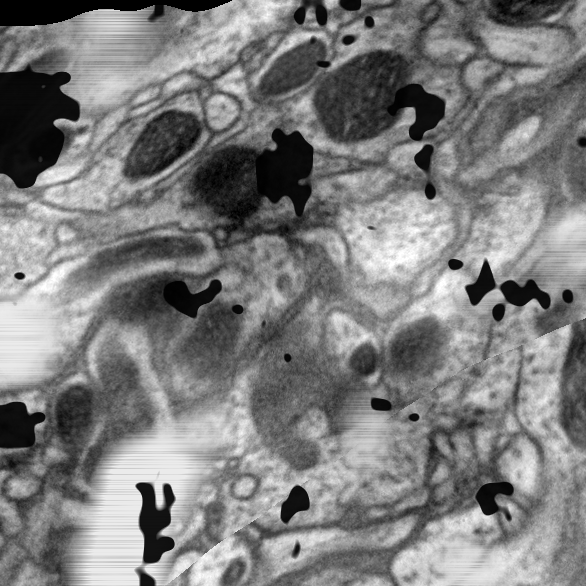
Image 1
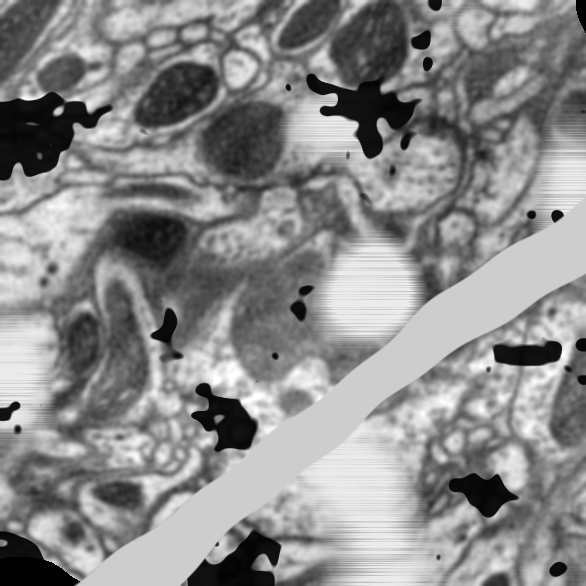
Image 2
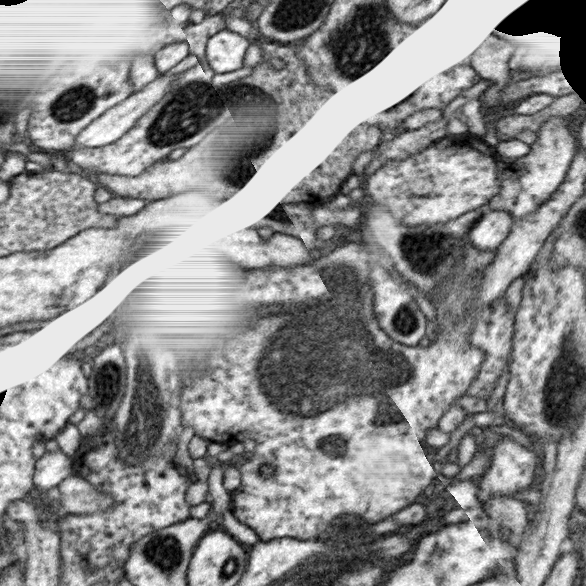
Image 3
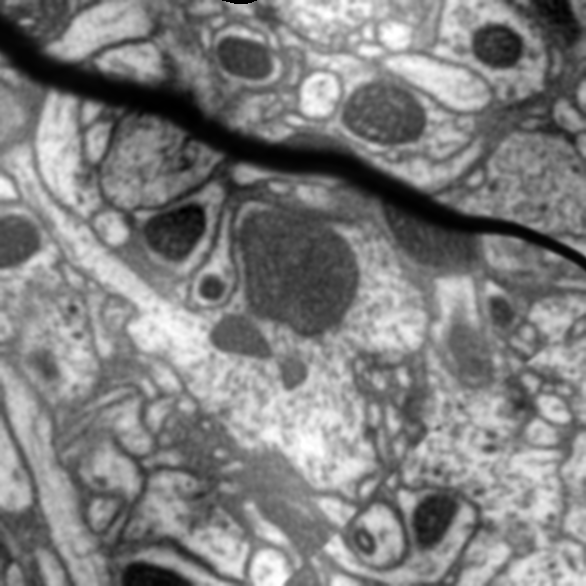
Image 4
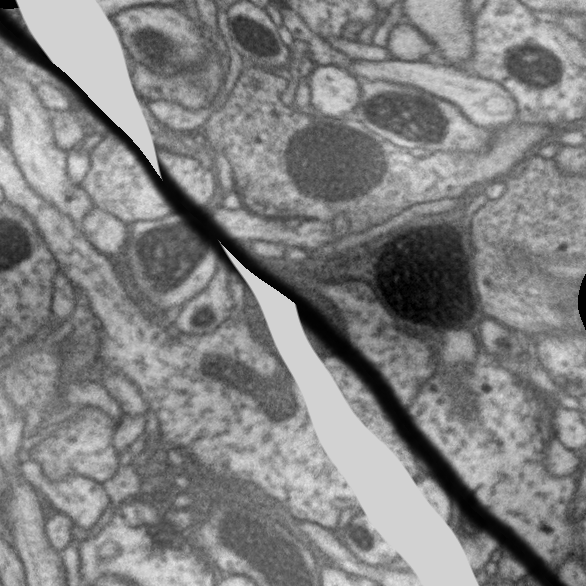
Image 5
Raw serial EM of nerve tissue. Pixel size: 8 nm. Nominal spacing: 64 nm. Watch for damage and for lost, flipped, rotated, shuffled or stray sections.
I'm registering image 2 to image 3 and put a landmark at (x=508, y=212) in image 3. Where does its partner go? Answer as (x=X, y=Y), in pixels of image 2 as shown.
(x=474, y=207)

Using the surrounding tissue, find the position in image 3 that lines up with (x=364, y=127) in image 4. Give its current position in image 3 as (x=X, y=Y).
(x=202, y=120)

